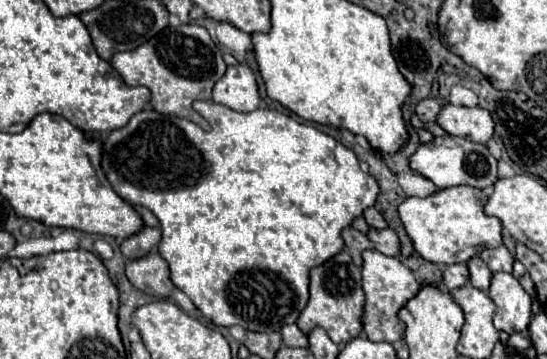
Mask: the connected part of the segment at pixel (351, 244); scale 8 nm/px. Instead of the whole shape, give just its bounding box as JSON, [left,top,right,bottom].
[343,227,373,267]

